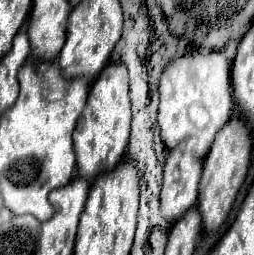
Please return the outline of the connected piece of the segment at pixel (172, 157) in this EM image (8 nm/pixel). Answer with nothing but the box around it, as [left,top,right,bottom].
[160,152,202,224]

